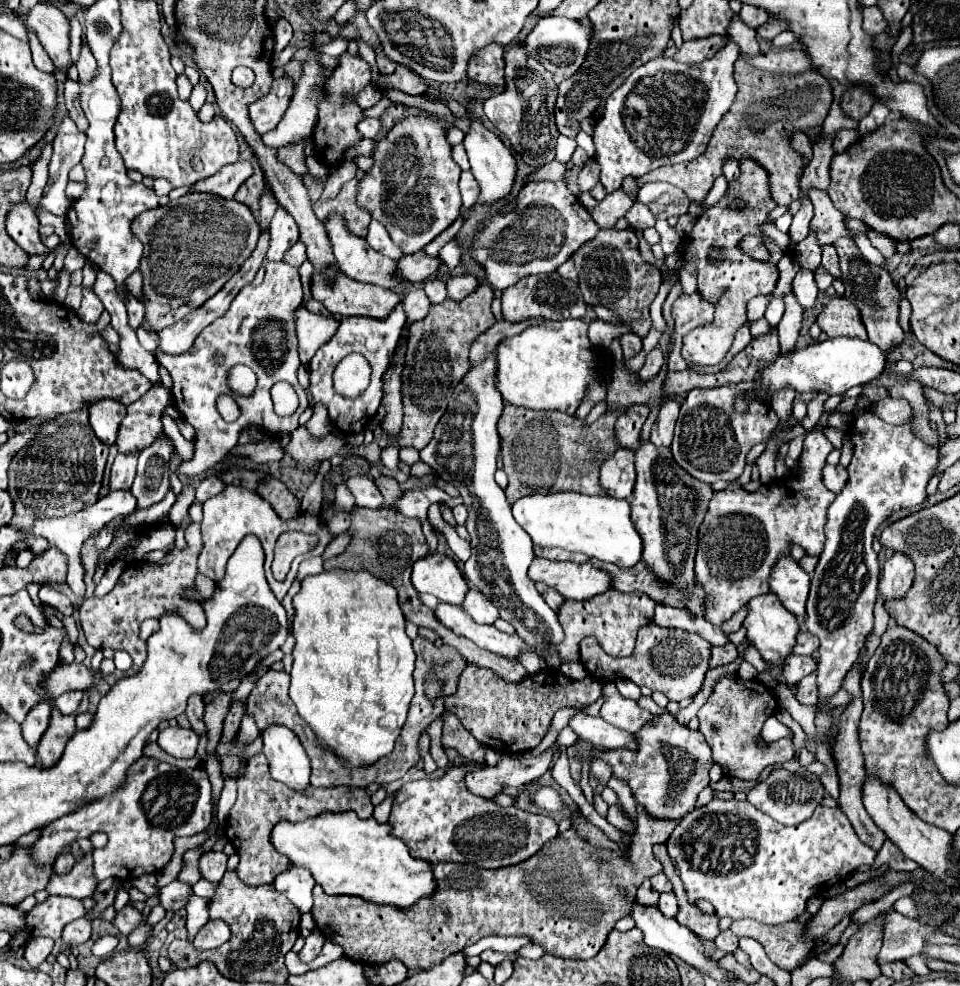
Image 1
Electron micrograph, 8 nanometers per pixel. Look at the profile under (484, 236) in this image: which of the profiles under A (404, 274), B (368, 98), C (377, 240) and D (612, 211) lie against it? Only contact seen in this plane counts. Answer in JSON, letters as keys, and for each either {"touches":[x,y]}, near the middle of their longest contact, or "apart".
{"A":"apart","B":"apart","C":"apart","D":{"touches":[594,220]}}

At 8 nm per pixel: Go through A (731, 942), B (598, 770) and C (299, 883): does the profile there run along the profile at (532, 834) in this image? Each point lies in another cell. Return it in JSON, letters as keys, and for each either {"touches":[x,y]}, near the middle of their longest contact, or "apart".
{"A":"apart","B":"apart","C":"apart"}

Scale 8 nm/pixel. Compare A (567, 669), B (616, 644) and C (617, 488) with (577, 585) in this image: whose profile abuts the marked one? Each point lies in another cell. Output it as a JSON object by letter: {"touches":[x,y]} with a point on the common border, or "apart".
{"A":"apart","B":{"touches":[590,598]},"C":"apart"}

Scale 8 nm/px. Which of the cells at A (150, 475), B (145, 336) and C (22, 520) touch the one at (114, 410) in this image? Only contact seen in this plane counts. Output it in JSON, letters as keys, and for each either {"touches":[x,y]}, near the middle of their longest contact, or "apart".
{"A":"apart","B":"apart","C":{"touches":[94,430]}}

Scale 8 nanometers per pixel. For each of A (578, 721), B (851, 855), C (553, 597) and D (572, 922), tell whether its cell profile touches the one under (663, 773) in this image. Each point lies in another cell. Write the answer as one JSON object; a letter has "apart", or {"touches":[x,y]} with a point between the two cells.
{"A":{"touches":[627,747]},"B":{"touches":[685,815]},"C":"apart","D":{"touches":[654,817]}}

